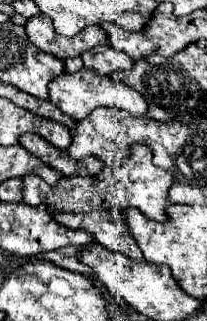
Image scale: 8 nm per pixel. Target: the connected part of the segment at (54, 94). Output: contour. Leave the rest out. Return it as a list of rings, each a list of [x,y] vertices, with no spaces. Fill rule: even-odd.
[[[86,68],[74,72],[74,74],[64,72],[58,78],[54,78],[48,84],[48,94],[50,94],[50,102],[62,114],[70,116],[72,120],[84,120],[84,116],[88,116],[88,112],[92,112],[94,108],[100,108],[100,106],[122,108],[122,110],[130,112],[132,116],[144,116],[148,112],[148,104],[140,92],[136,92],[134,88],[128,88],[126,84],[116,84],[108,76],[100,76],[100,74],[90,72]]]

